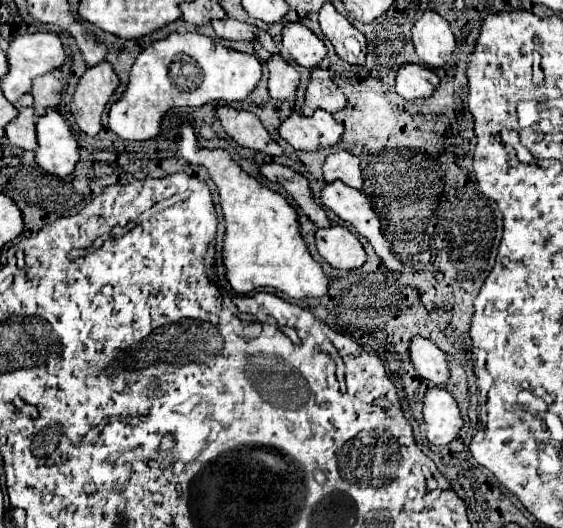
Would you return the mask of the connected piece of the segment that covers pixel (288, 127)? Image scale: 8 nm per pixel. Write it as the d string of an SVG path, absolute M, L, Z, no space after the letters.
M293 111L291 117L281 123L279 135L291 147L311 153L335 145L343 135L343 125L339 125L327 111L315 111L313 117Z

